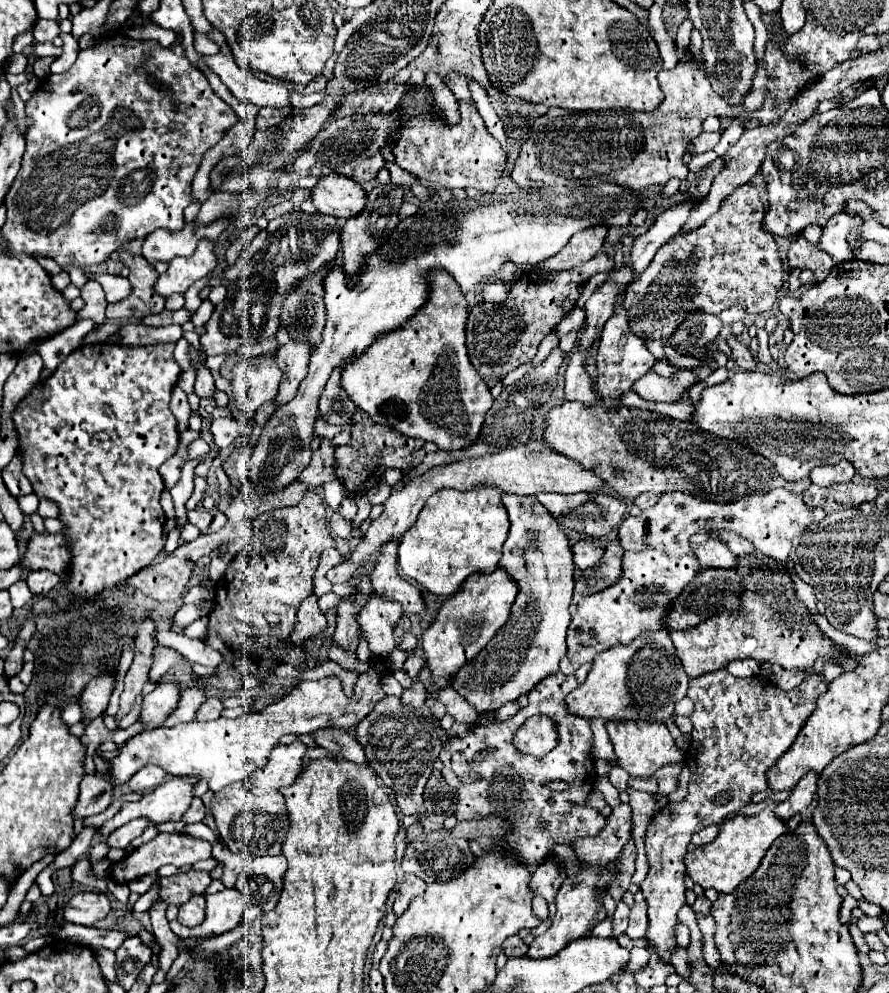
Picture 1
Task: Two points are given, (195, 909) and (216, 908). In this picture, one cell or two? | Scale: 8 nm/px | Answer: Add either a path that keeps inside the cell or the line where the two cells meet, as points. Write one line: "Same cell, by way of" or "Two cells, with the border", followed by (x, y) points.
Two cells, with the border (177, 920), (181, 925), (184, 925), (185, 927), (193, 928), (201, 925), (201, 923), (203, 923), (206, 917), (206, 899), (204, 895)

